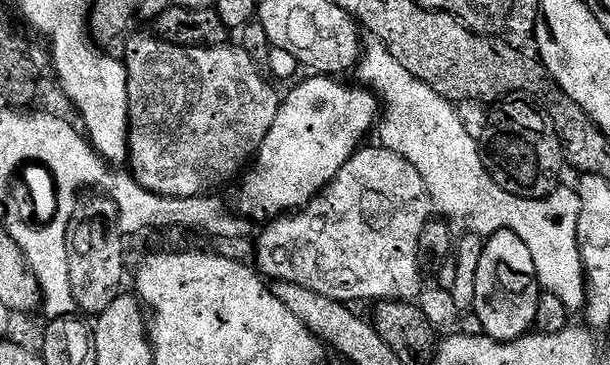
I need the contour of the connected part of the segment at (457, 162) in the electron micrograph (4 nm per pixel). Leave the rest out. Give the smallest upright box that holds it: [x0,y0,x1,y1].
[355,38,585,304]

